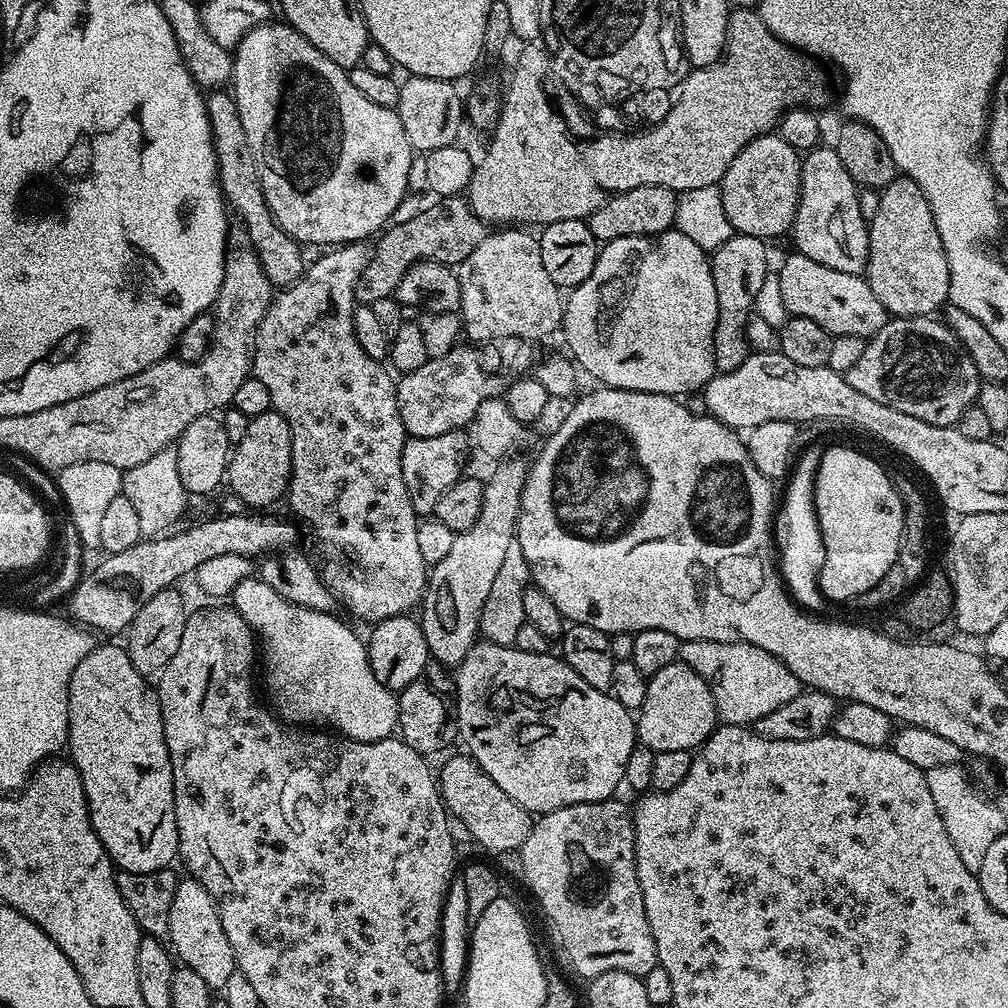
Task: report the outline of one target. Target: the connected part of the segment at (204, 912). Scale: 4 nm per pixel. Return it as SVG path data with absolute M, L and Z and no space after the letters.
M184 878L177 883L174 902L170 906L170 930L168 931L171 951L183 967L194 970L213 990L223 990L226 978L238 971L234 950L222 930L216 904L210 894L197 880Z

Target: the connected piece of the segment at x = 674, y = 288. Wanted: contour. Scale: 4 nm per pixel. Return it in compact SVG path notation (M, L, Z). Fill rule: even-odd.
M669 230L660 236L619 236L607 241L599 249L590 278L567 293L562 333L571 359L600 380L596 382L601 385L684 398L687 392L699 393L717 375L714 356L717 318L718 299L709 253L686 234Z

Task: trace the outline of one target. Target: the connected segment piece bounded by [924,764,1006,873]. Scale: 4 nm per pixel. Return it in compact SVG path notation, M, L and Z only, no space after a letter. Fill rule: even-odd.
M939 764L925 771L926 786L930 786L930 794L934 797L934 806L942 814L942 826L946 826L946 834L950 834L950 842L954 842L954 850L958 852L958 858L962 858L966 870L979 873L982 861L986 855L986 849L994 842L994 838L1005 835L1004 816L984 796L976 793L977 785L968 781L968 776L963 772L960 764Z

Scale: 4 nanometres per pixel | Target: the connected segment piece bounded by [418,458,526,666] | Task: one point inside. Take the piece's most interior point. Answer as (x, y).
(457, 588)

